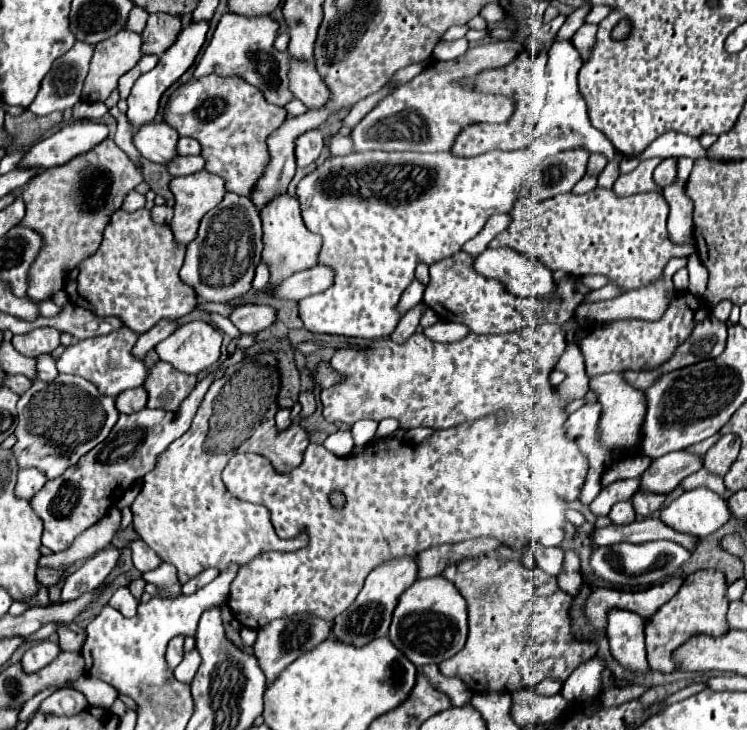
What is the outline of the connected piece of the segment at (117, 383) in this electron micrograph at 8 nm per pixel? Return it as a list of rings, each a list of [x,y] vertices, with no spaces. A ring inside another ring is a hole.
[[[126,327],[102,337],[76,341],[58,357],[58,371],[84,377],[90,383],[94,383],[102,395],[110,395],[110,397],[116,397],[124,389],[140,387],[148,375],[148,369],[144,361],[138,361],[130,355],[130,349],[136,343],[136,337],[138,335]]]

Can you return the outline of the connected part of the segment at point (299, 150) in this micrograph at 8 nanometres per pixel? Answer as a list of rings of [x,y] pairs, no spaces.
[[[340,123],[328,124],[323,129],[314,129],[296,139],[296,165],[297,167],[306,167],[314,163],[324,147],[324,137],[328,133],[336,133]]]

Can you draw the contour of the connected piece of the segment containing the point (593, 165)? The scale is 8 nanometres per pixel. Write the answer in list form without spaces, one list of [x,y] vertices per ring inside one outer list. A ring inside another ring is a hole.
[[[594,153],[594,155],[590,155],[590,159],[588,159],[588,175],[600,175],[602,173],[602,169],[606,167],[606,157],[604,155],[598,155],[598,153]]]

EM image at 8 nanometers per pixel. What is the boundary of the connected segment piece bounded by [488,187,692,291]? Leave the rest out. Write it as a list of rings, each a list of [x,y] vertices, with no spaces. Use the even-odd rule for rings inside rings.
[[[594,189],[584,195],[558,195],[550,201],[532,203],[528,197],[520,197],[512,209],[512,223],[502,231],[488,247],[510,247],[528,259],[538,259],[550,271],[564,271],[574,277],[600,273],[606,275],[610,285],[618,285],[624,291],[640,289],[662,279],[662,271],[672,257],[688,257],[690,247],[678,247],[666,237],[666,201],[660,193],[638,193],[630,197],[616,197],[612,189]]]

